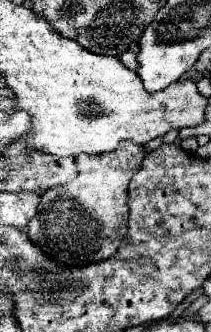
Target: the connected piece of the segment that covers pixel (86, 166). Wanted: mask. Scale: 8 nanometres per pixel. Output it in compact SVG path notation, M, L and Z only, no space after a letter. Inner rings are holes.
M121 143L113 153L75 157L77 177L43 193L37 215L27 225L31 241L61 263L93 263L111 257L127 233L127 187L145 155L145 145Z

